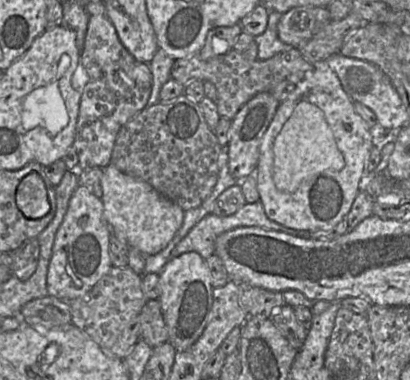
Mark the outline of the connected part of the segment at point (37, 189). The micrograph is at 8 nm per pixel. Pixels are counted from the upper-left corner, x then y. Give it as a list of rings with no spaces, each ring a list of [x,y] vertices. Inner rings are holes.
[[[30,172],[21,180],[16,191],[16,204],[31,219],[48,214],[51,207],[48,188],[38,172]]]

